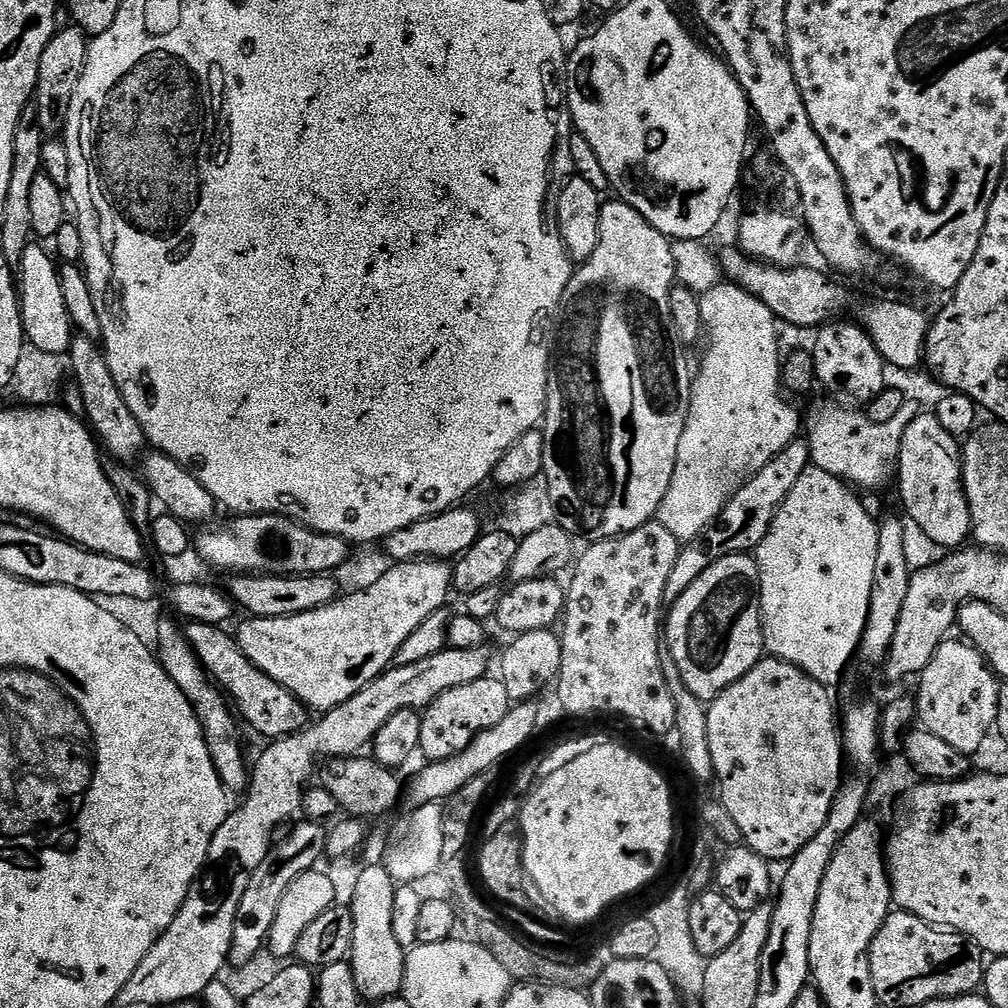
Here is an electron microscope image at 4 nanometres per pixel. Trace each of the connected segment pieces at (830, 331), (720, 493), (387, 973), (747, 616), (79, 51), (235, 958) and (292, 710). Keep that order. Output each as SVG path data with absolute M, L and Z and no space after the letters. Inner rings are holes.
M840 318L823 325L815 336L816 341L810 345L810 351L819 387L829 388L836 396L845 396L848 399L845 401L848 402L856 402L852 400L870 402L879 392L885 391L884 359L878 346L859 323L847 324L844 318Z
M731 282L715 284L709 292L700 296L700 305L702 306L702 322L706 333L706 344L708 340L708 349L704 352L704 361L700 364L700 372L698 368L694 376L690 410L686 418L686 426L682 430L682 442L678 442L678 458L674 462L674 478L670 478L670 490L666 490L666 498L662 498L654 517L655 523L666 526L666 530L670 530L670 534L674 534L674 538L681 542L699 541L700 537L704 535L704 531L719 518L726 502L740 488L740 485L749 480L753 472L762 470L762 466L766 466L766 462L770 462L770 458L782 454L782 450L788 448L788 445L794 439L793 433L788 433L788 428L796 428L800 424L799 414L780 397L780 392L782 393L782 381L780 379L782 351L780 352L780 340L776 337L778 321L775 314L770 310L770 306L766 306L766 302L762 302L757 296L741 288L740 285Z
M376 862L369 868L360 868L358 886L350 903L354 918L354 938L350 953L357 990L365 1001L387 1000L397 995L404 987L404 957L406 949L398 946L394 938L392 915L394 914L394 894L398 885L392 875L384 869L383 863Z
M751 555L715 560L690 582L690 590L667 609L666 648L682 674L682 682L705 702L721 696L758 661L765 659L764 626L760 622L760 571Z
M75 26L61 27L50 38L46 50L42 50L42 58L38 62L38 82L34 93L34 107L38 114L40 128L49 137L56 138L68 127L70 102L74 98L74 90L78 90L78 82L84 73L88 57L89 37Z
M320 822L300 823L293 823L287 829L288 836L281 835L269 847L262 866L254 870L250 886L246 886L246 894L242 894L242 902L238 902L238 914L234 914L234 938L228 955L228 964L233 969L243 969L256 954L265 949L270 926L274 926L274 917L278 914L278 902L282 902L282 894L286 894L286 886L290 886L290 882L294 882L298 874L313 871L319 865L316 863L319 862L320 855L325 855L325 825Z
M197 620L185 623L183 630L184 637L190 642L204 671L219 685L245 725L248 723L260 736L269 736L267 739L272 742L281 740L283 736L293 736L295 732L301 732L308 727L309 705L303 704L299 696L286 690L286 686L282 686L274 678L270 678L268 672L258 670L258 666L254 666L254 662L246 658L244 651L236 643L235 635L227 636L221 625Z

